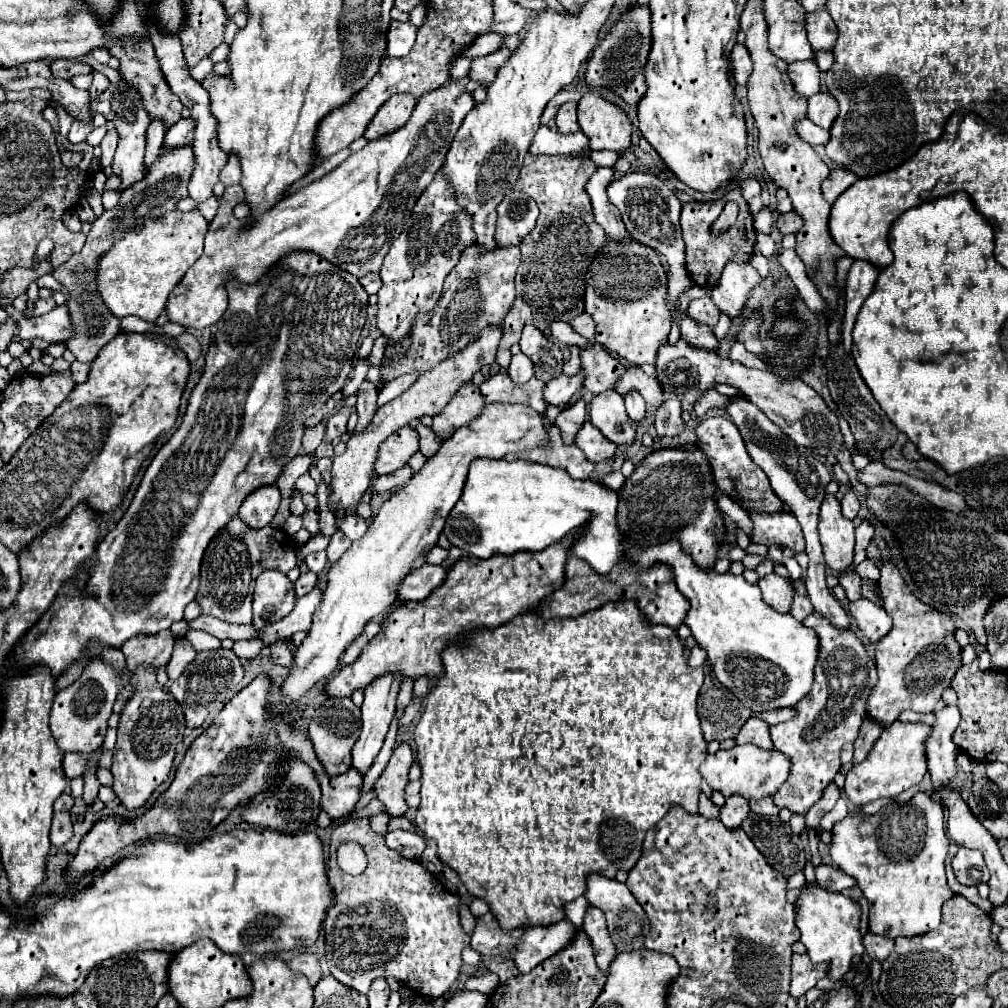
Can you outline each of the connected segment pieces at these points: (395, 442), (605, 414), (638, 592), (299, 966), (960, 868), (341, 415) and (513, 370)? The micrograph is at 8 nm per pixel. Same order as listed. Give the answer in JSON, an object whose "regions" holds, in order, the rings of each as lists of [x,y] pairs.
{"regions":[[[[403,426],[387,442],[383,442],[379,450],[379,458],[375,462],[377,474],[391,474],[403,466],[407,466],[409,458],[419,452],[419,432],[411,426]]],[[[607,390],[593,398],[589,404],[589,416],[593,426],[597,426],[613,444],[631,446],[635,442],[637,424],[627,416],[623,396],[615,390]]],[[[569,556],[567,560],[567,578],[561,590],[555,590],[555,594],[549,600],[549,614],[551,616],[579,616],[589,610],[595,610],[607,602],[617,600],[637,600],[637,606],[643,610],[643,614],[655,622],[665,624],[671,628],[679,628],[683,624],[683,618],[689,610],[687,598],[679,594],[673,578],[673,570],[667,564],[655,564],[647,572],[639,572],[635,566],[637,562],[629,562],[627,556],[619,558],[619,562],[613,566],[609,574],[597,574],[591,570],[581,558]]],[[[303,952],[303,954],[297,954],[289,966],[301,974],[305,974],[309,978],[309,984],[315,986],[319,980],[321,980],[321,968],[319,968],[319,960],[315,954],[311,952]]],[[[959,848],[959,852],[953,858],[953,872],[961,884],[981,884],[987,882],[989,870],[985,866],[983,854],[973,848]]],[[[341,406],[327,422],[327,428],[325,428],[325,436],[323,436],[323,442],[331,442],[333,438],[339,438],[343,434],[347,434],[347,420],[351,416],[351,406]]],[[[517,354],[517,356],[511,358],[511,364],[507,368],[507,374],[511,376],[513,382],[523,384],[523,382],[527,382],[527,380],[533,378],[535,366],[533,366],[533,362],[525,354]]]]}

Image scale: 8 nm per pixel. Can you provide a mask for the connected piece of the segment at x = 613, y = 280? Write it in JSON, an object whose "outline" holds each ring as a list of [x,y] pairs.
{"outline":[[[607,240],[585,276],[585,312],[597,326],[595,342],[635,366],[655,366],[657,352],[671,330],[671,316],[665,306],[665,268],[659,256],[639,242]]]}

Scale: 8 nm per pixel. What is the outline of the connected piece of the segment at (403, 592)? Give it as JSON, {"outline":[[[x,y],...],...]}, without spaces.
{"outline":[[[423,564],[421,568],[415,568],[401,580],[397,588],[397,600],[399,602],[423,600],[431,594],[431,590],[435,590],[443,582],[443,578],[445,578],[443,566]]]}

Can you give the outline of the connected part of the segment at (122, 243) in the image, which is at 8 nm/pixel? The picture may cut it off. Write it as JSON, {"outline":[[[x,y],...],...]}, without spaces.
{"outline":[[[171,210],[167,216],[147,220],[143,226],[129,230],[99,262],[99,292],[107,308],[117,318],[139,316],[147,322],[155,322],[159,314],[165,312],[173,288],[201,256],[207,230],[209,222],[199,210]]]}

